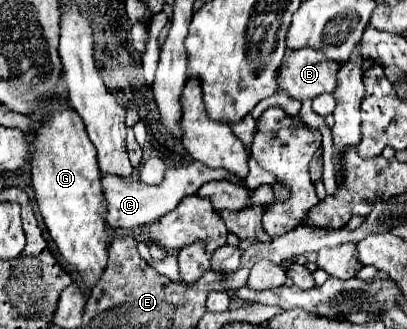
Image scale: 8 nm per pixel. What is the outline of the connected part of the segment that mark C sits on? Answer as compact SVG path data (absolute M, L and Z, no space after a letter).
M188 163L188 165L180 165L180 167L170 167L166 169L164 181L162 185L154 187L154 185L146 185L138 179L134 179L132 183L126 183L120 177L102 177L102 189L104 189L104 199L106 199L106 223L112 229L130 229L130 227L140 227L140 225L148 225L156 219L160 219L164 213L170 213L172 209L176 209L176 205L180 205L180 201L184 197L196 195L198 189L202 185L206 185L208 181L220 181L226 179L228 173L224 169L208 169L204 165Z

